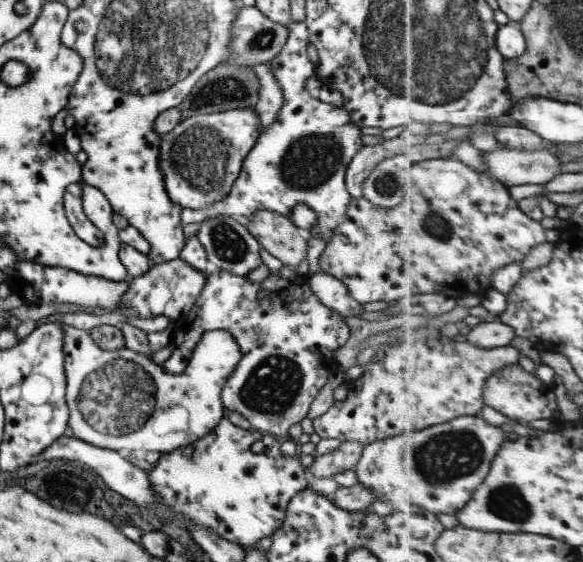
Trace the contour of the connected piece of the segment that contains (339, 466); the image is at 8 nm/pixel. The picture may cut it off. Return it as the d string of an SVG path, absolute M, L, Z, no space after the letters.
M341 441L338 447L329 453L315 455L308 470L315 477L331 478L338 472L352 468L360 458L362 448L363 442Z

